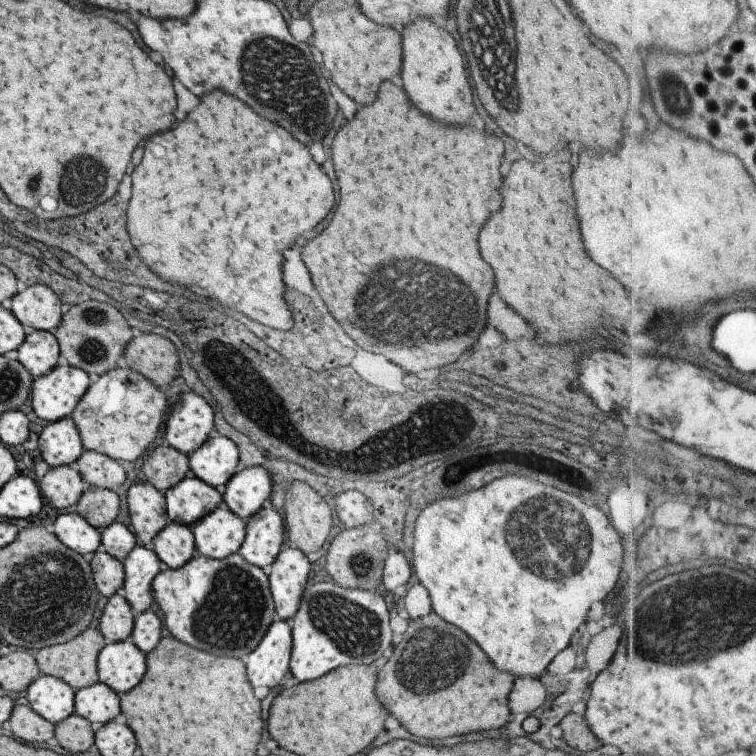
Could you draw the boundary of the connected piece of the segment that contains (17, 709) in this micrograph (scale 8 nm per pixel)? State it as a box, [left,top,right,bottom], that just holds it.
[6,705,55,742]

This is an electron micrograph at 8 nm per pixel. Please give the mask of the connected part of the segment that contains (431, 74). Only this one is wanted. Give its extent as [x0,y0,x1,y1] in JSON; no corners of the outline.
[402,20,476,126]

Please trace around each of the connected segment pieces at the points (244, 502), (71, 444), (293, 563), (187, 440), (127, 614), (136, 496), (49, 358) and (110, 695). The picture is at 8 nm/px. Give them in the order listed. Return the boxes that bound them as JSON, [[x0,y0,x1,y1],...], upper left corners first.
[[224,465,273,522],[38,417,85,468],[267,546,310,622],[165,391,214,456],[99,592,135,642],[127,484,171,544],[17,330,60,378],[75,683,121,724]]

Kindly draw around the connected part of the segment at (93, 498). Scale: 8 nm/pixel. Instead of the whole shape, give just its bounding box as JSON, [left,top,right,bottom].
[76,487,120,531]

